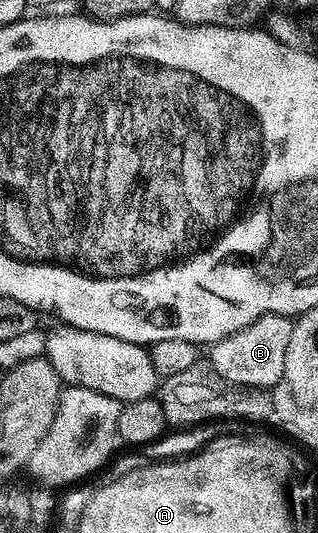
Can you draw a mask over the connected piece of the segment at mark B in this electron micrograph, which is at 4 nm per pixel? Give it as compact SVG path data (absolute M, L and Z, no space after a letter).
M261 316L248 326L228 334L209 345L208 363L211 368L233 384L253 388L273 389L284 374L284 354L288 354L288 341L292 338L294 320L288 316Z

